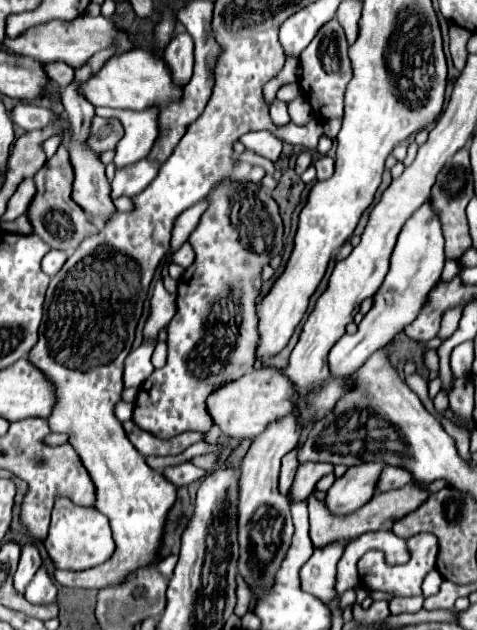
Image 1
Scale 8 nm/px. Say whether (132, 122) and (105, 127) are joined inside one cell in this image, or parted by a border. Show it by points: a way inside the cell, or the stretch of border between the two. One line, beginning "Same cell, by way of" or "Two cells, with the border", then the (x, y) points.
Two cells, with the border (95, 115), (101, 118), (117, 118), (121, 122), (124, 135), (114, 149)

